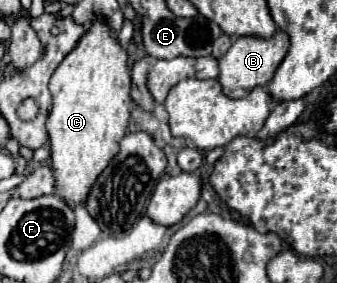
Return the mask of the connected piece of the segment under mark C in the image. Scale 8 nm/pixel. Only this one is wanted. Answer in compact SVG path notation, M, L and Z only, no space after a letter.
M94 18L90 22L88 32L78 40L76 48L60 62L60 66L50 78L50 92L52 108L46 122L46 130L50 134L56 188L60 188L60 196L64 196L68 204L76 206L84 202L84 196L88 196L88 188L96 182L96 176L108 166L108 160L112 160L112 156L118 152L118 142L126 132L132 106L128 54L112 36L112 28L104 24L104 18Z

